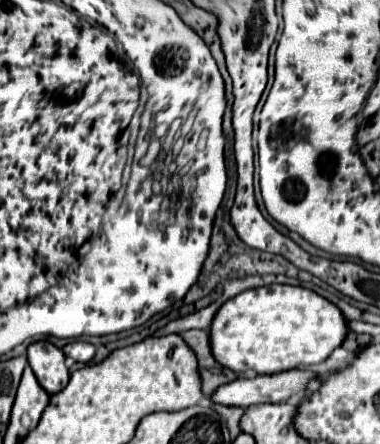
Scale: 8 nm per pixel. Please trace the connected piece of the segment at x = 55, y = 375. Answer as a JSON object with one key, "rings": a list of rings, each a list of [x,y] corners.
{"rings":[[[39,340],[39,342],[29,344],[27,360],[45,392],[57,394],[69,382],[65,354],[51,342]]]}

